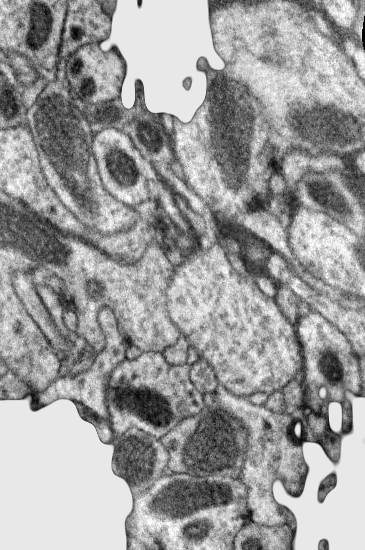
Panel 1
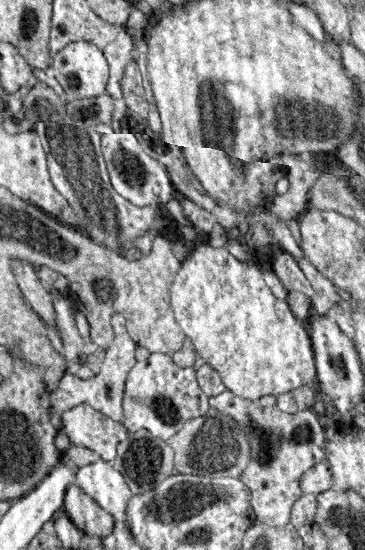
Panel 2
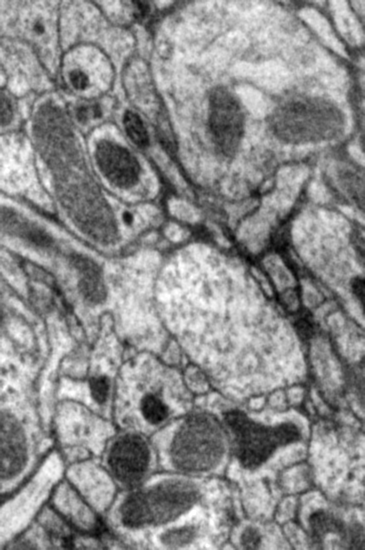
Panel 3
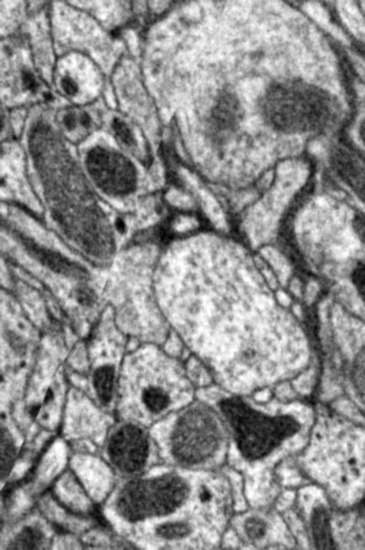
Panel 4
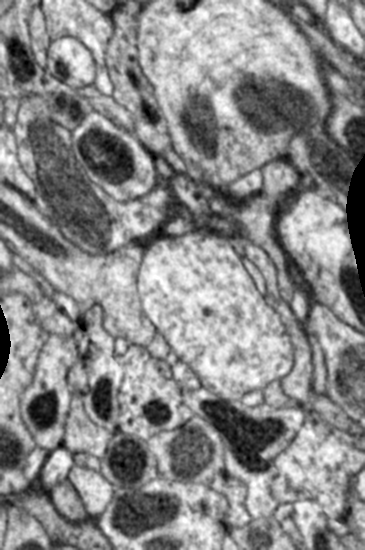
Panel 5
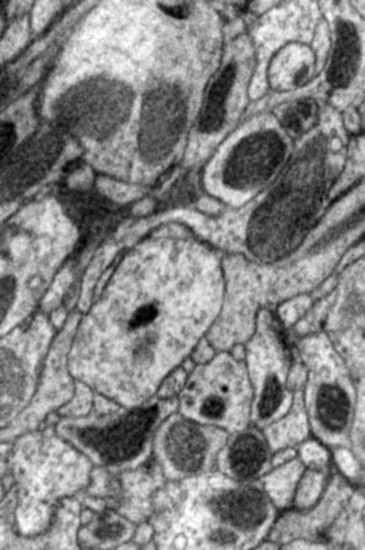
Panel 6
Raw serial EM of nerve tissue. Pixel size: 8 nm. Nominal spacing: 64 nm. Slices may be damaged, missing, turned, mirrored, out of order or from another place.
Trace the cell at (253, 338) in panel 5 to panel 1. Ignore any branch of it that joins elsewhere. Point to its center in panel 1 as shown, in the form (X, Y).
(237, 330)

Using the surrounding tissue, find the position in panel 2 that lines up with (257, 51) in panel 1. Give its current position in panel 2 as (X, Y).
(247, 49)

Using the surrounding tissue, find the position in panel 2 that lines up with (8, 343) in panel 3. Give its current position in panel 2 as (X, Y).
(18, 345)

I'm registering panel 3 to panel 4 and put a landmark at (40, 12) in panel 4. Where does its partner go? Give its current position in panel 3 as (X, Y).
(44, 4)

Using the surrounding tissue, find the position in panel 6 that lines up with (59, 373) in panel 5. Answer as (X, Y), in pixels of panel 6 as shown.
(312, 367)

